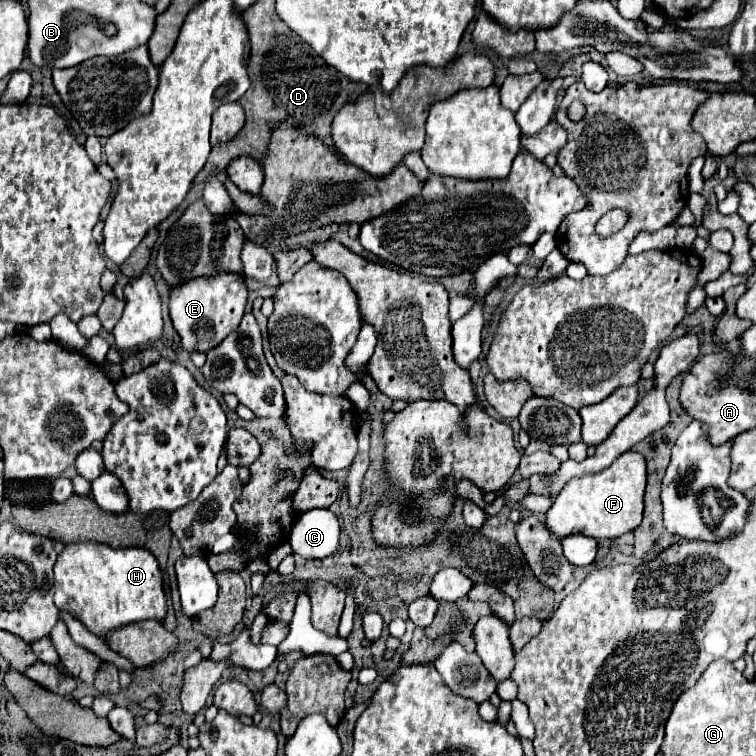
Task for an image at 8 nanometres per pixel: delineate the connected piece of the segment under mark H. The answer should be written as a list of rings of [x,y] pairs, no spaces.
[[[76,542],[64,548],[62,554],[58,554],[58,560],[54,564],[54,602],[56,608],[62,612],[72,614],[76,620],[80,620],[88,632],[92,632],[96,638],[106,642],[106,636],[122,626],[128,626],[132,622],[142,620],[164,620],[166,616],[166,594],[162,586],[162,574],[158,568],[156,558],[144,550],[144,548],[110,548],[106,544],[98,542]]]

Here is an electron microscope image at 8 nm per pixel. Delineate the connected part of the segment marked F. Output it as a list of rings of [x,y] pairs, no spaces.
[[[624,452],[608,470],[600,474],[588,474],[588,478],[578,478],[564,488],[554,504],[548,510],[546,528],[558,536],[566,538],[570,534],[582,534],[594,540],[620,538],[626,532],[632,532],[642,522],[642,496],[646,486],[646,462],[638,452]]]

